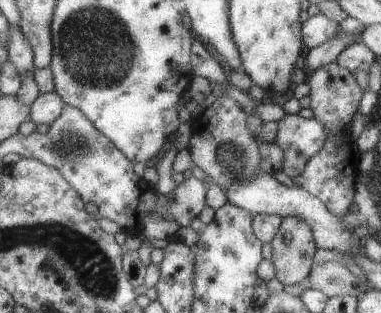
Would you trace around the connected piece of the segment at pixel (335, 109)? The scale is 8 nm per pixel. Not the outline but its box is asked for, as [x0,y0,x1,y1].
[294,61,362,218]

